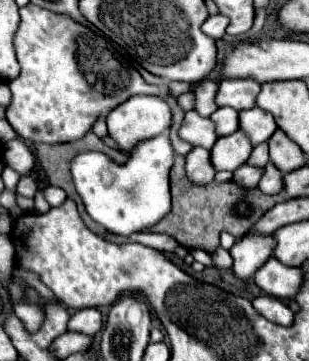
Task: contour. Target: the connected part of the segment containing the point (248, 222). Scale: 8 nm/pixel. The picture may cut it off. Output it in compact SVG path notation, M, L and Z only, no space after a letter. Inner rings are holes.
M181 155L175 157L175 165L171 167L171 195L173 209L161 219L151 231L167 233L177 239L179 245L187 249L203 249L211 253L219 245L219 233L227 231L235 237L243 237L271 207L283 203L283 195L263 195L259 189L243 189L235 183L209 183L209 185L193 185L185 177L185 159Z

